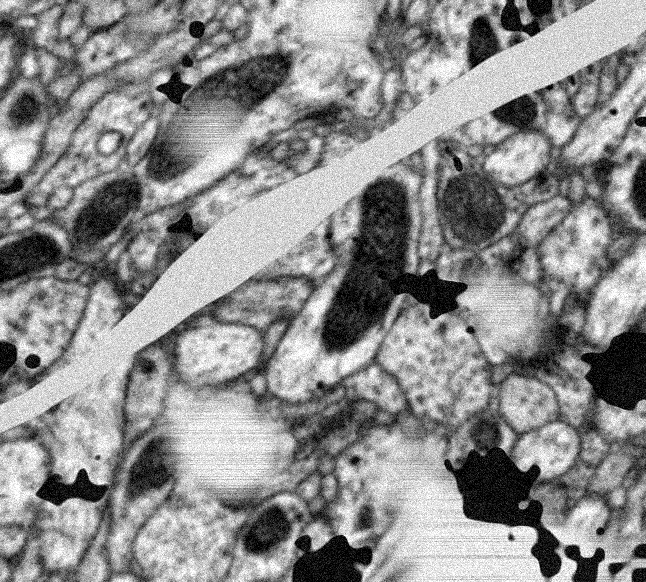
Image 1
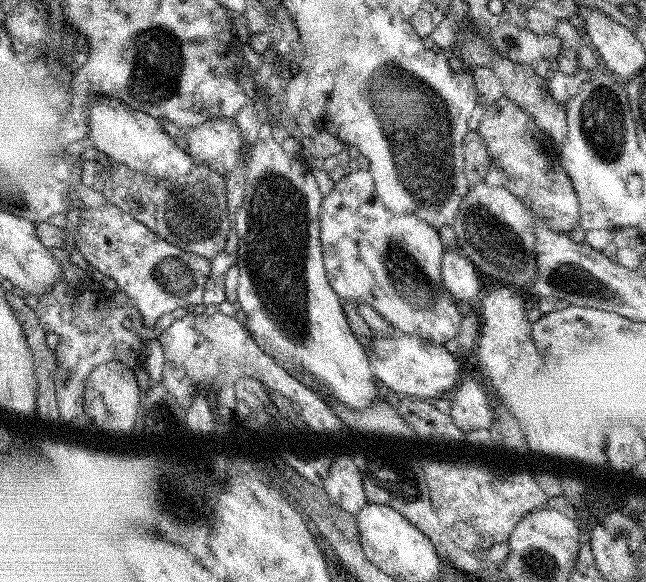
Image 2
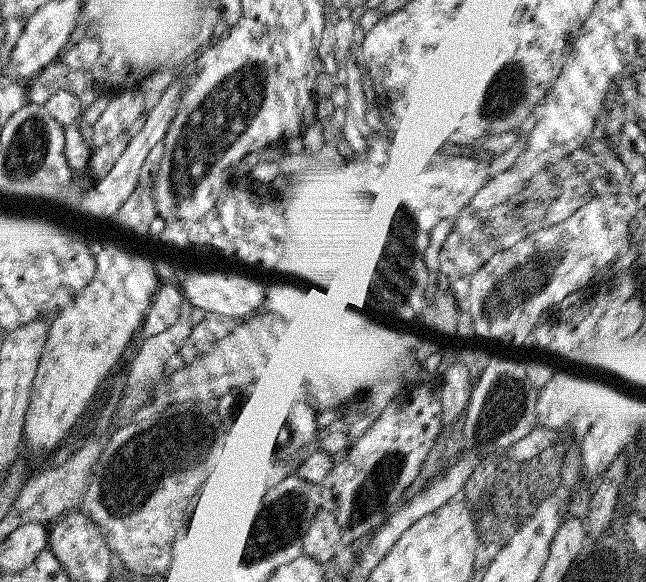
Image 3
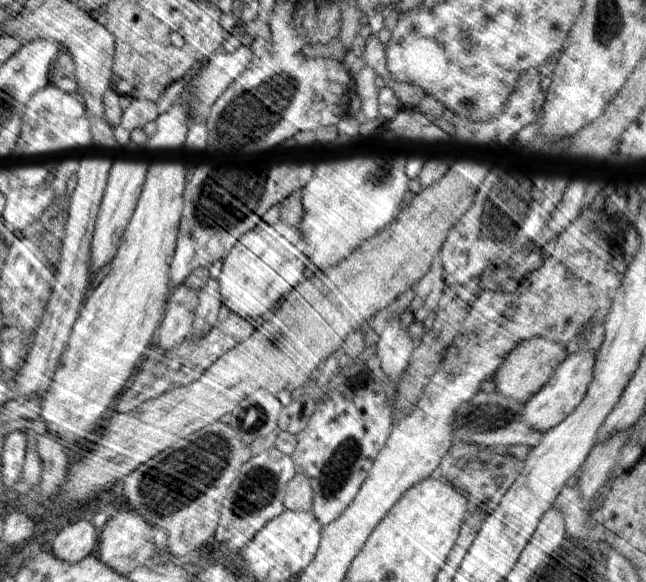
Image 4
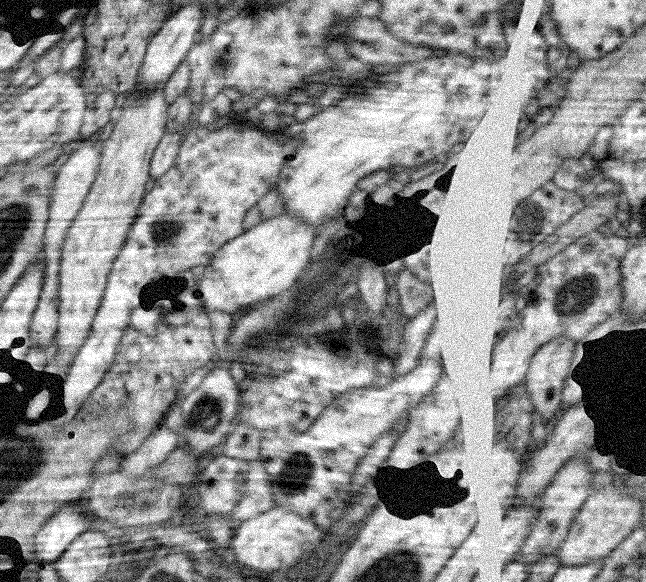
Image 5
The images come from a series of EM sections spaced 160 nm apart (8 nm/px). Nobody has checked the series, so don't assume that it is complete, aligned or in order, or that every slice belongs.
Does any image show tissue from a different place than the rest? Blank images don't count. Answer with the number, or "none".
none

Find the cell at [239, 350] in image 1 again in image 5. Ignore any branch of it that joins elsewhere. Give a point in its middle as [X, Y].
[251, 268]

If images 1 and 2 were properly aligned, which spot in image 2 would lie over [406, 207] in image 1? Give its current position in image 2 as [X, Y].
[263, 225]

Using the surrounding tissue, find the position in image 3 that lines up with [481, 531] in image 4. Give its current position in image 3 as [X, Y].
[514, 530]

